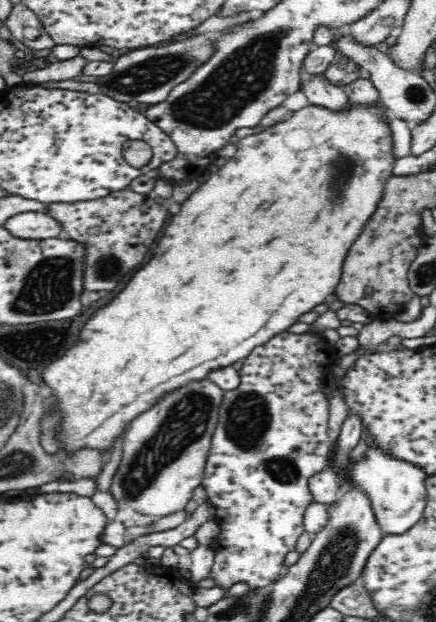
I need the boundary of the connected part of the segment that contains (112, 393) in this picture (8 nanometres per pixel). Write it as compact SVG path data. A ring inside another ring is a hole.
M377 99L373 105L360 105L349 101L347 107L343 109L327 109L320 105L307 105L297 111L290 113L287 117L266 127L262 133L245 137L245 139L236 139L237 153L227 161L223 167L220 167L217 173L208 174L201 178L203 183L189 199L181 204L181 209L165 227L165 233L159 241L159 245L145 263L143 269L139 269L133 279L127 283L127 286L113 299L111 305L99 309L83 327L81 331L81 343L75 345L61 357L59 361L51 363L43 371L45 383L53 389L57 395L57 407L59 413L63 413L63 431L60 435L60 443L68 449L75 451L82 446L94 447L95 449L111 449L113 441L123 433L139 413L147 411L159 397L165 393L191 383L199 379L207 378L209 371L217 367L227 367L245 359L255 347L267 343L274 335L285 331L287 327L297 322L297 317L303 313L311 312L311 309L320 303L329 300L339 284L342 268L349 247L353 241L361 235L363 225L369 218L372 218L379 207L385 195L385 186L387 181L393 177L393 169L396 164L396 155L394 154L394 141L392 139L392 130L390 121L392 115L388 107Z

